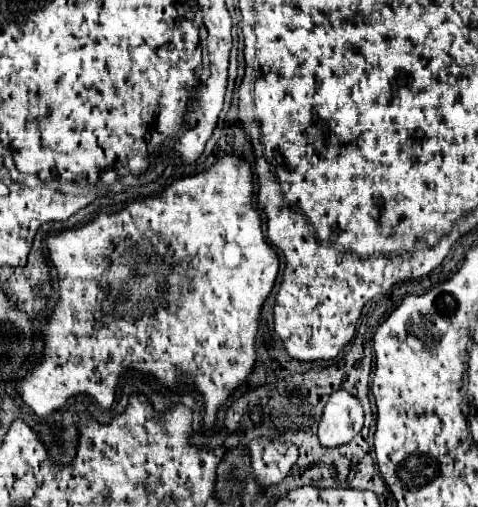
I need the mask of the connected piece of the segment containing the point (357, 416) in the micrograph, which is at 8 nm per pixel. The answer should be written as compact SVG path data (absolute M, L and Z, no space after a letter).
M335 391L319 421L319 443L327 449L347 445L363 427L363 407L347 391Z

